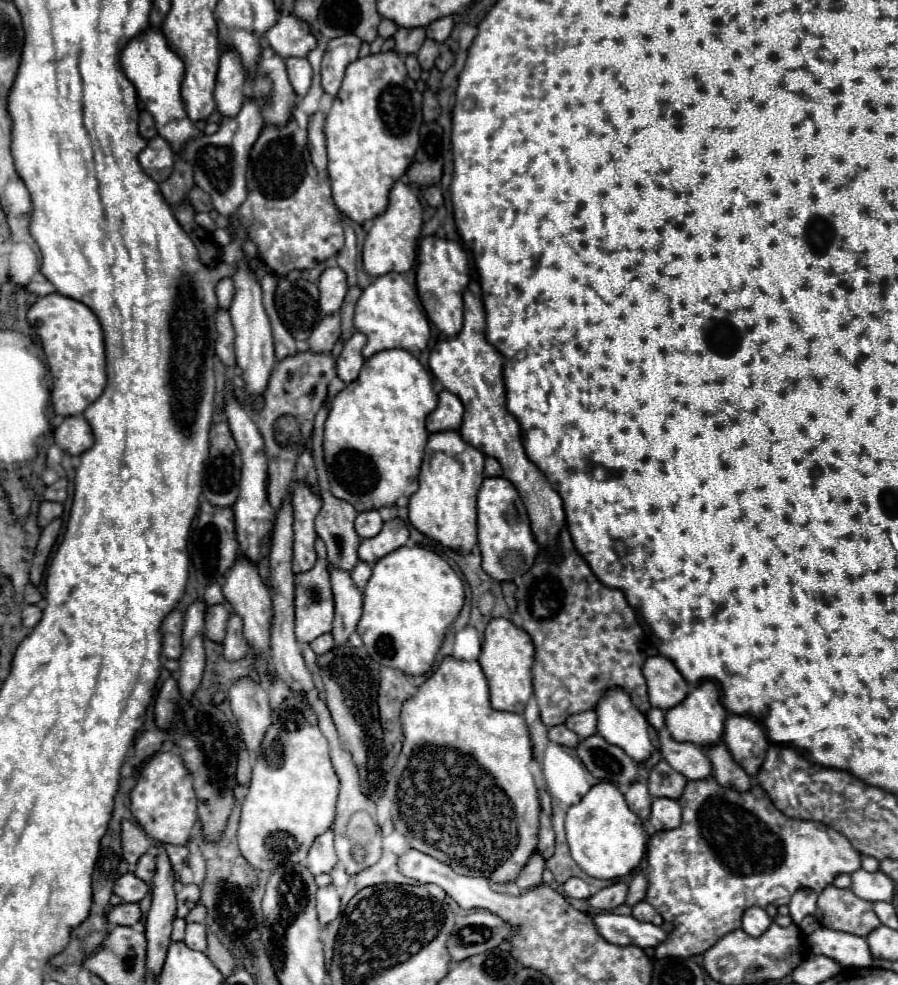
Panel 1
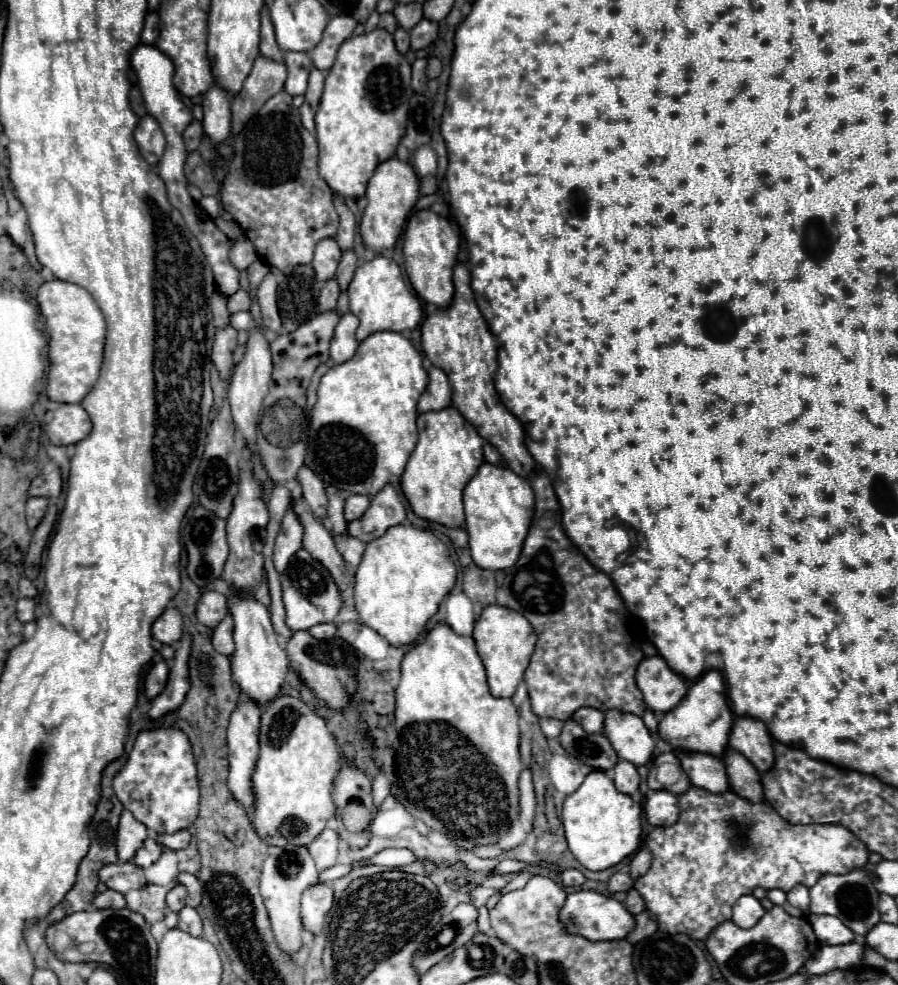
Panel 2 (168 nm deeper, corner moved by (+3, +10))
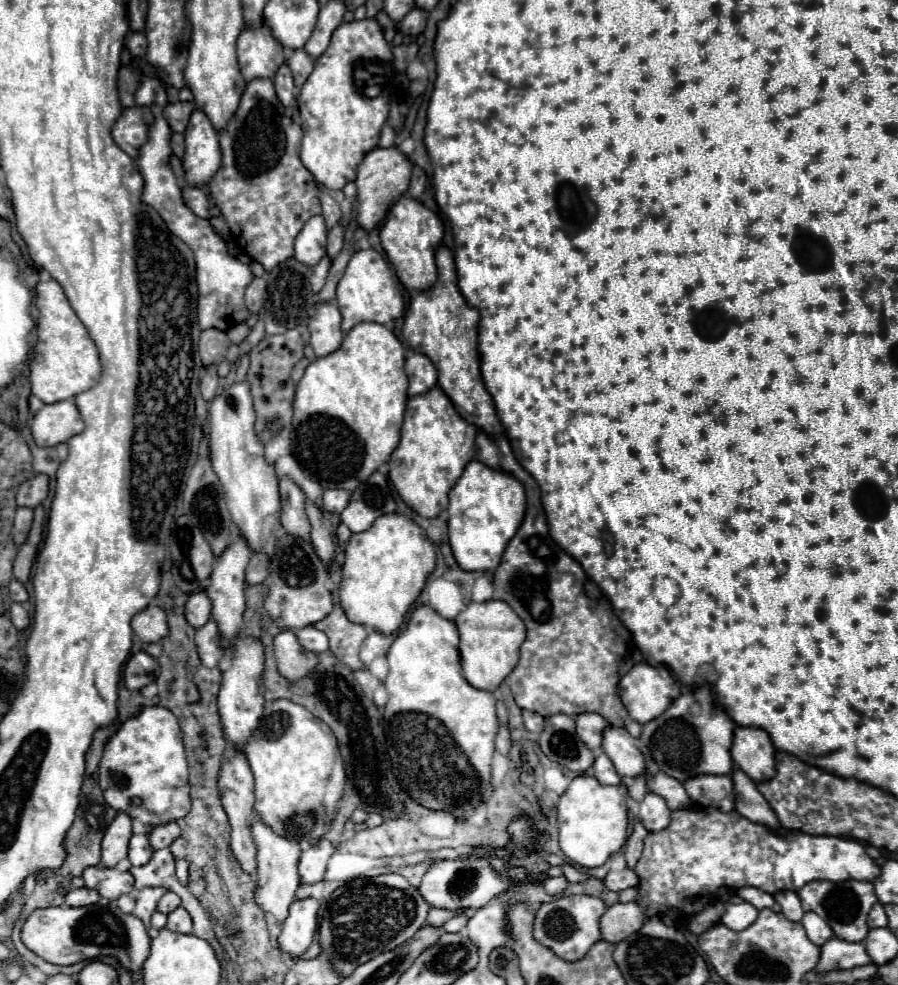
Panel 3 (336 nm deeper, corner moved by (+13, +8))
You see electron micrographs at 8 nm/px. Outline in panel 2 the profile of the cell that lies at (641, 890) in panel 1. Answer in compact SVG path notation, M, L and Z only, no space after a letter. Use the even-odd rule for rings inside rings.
M643 846L633 858L631 858L631 876L633 878L639 878L639 876L643 876L647 870L649 870L649 866L651 866L651 852Z

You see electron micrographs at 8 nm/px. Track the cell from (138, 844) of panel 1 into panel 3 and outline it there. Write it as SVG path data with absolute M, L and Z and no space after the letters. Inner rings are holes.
M119 812L103 836L101 864L113 868L113 866L117 866L117 862L127 858L127 846L129 846L131 836L133 836L131 818L127 814Z

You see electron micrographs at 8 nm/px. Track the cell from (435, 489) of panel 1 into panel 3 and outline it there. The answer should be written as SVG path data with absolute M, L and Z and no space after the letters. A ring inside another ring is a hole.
M441 388L409 398L401 442L389 460L389 480L401 500L423 518L437 518L447 510L449 490L457 484L465 466L475 458L475 436L477 428L461 420Z

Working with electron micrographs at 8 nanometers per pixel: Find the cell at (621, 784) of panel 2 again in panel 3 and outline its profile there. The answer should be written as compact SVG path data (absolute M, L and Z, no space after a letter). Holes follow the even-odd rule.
M599 754L595 758L595 764L593 764L593 772L591 772L601 784L609 784L609 786L619 786L621 784L621 776L617 774L613 762L605 756L605 754Z

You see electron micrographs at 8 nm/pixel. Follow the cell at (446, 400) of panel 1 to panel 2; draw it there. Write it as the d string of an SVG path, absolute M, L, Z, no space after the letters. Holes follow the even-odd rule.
M431 366L427 374L429 374L429 384L419 398L419 412L447 408L451 404L451 386L447 374L443 374L443 370L439 370L437 366Z

